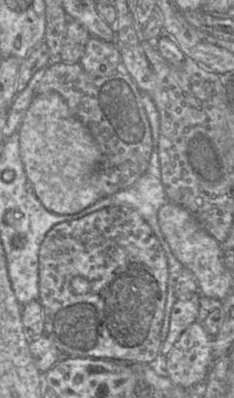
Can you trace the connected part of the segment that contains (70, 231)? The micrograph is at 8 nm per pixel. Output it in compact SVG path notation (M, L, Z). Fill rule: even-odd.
M109 206L90 213L76 220L62 222L52 227L46 234L39 250L39 299L44 313L44 333L53 341L60 351L60 358L111 359L124 362L151 363L161 349L161 329L164 321L167 298L168 260L166 254L150 226L133 208L126 206ZM81 276L89 282L86 294L75 294L71 280Z

